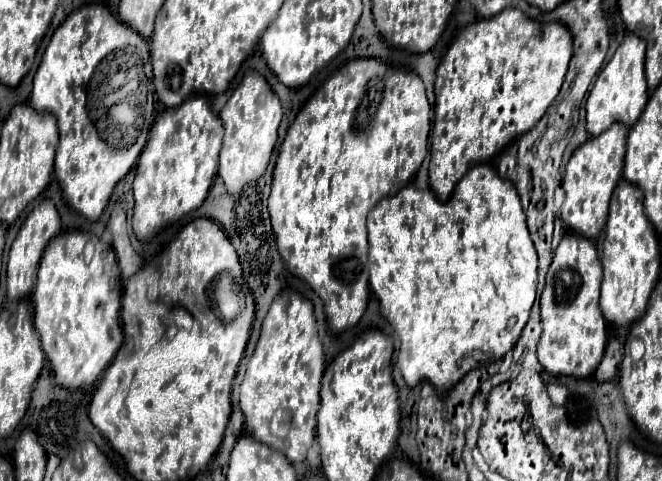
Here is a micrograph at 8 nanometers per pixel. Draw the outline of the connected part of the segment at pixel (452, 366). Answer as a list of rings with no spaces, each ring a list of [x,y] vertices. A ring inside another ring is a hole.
[[[477,164],[473,168],[469,168],[469,172],[461,178],[459,186],[455,188],[451,200],[441,202],[437,200],[437,196],[431,190],[419,190],[415,186],[405,186],[403,190],[399,190],[397,196],[393,198],[385,198],[381,200],[367,217],[367,230],[369,242],[369,286],[371,292],[379,300],[381,304],[381,314],[385,316],[385,320],[393,326],[393,330],[399,336],[399,356],[397,356],[397,364],[401,370],[403,380],[407,382],[409,388],[415,388],[419,382],[431,382],[435,386],[435,390],[439,394],[447,394],[449,388],[453,388],[453,384],[457,384],[461,380],[461,376],[465,376],[467,372],[471,372],[477,366],[501,360],[519,340],[527,320],[529,320],[529,312],[531,306],[535,302],[535,290],[537,290],[537,252],[535,246],[529,238],[529,230],[527,230],[527,222],[525,222],[525,212],[521,208],[521,200],[517,196],[517,190],[513,188],[513,182],[499,176],[497,170],[485,166],[485,164]]]

